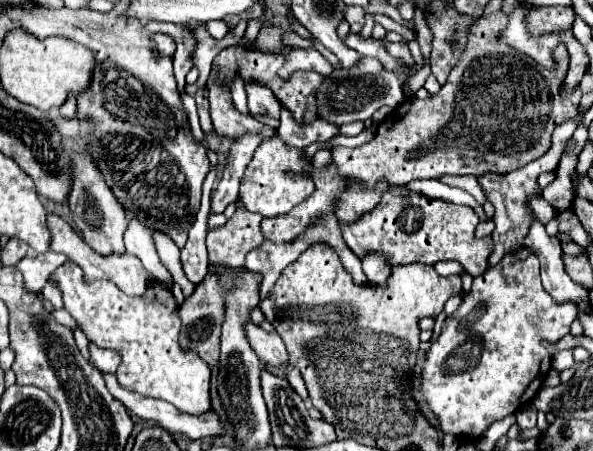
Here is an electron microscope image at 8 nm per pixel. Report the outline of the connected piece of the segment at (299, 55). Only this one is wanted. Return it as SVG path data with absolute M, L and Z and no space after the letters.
M288 48L282 55L285 58L285 64L278 75L284 80L288 80L290 74L294 70L300 70L300 68L302 70L314 70L314 72L320 72L324 76L332 76L332 72L334 72L334 66L314 48Z

